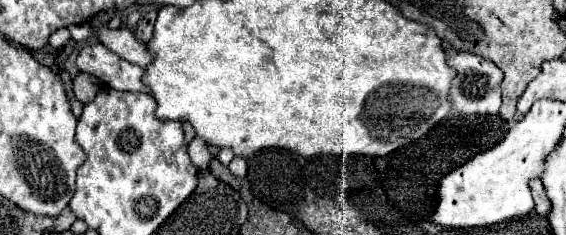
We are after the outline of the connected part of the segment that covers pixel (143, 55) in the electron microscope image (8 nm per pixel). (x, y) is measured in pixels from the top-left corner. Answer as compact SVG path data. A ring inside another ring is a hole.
M92 25L92 29L98 33L102 45L116 53L120 59L126 59L130 63L136 63L140 67L146 67L152 57L146 51L146 43L136 41L134 33L130 29L108 29L106 25Z

